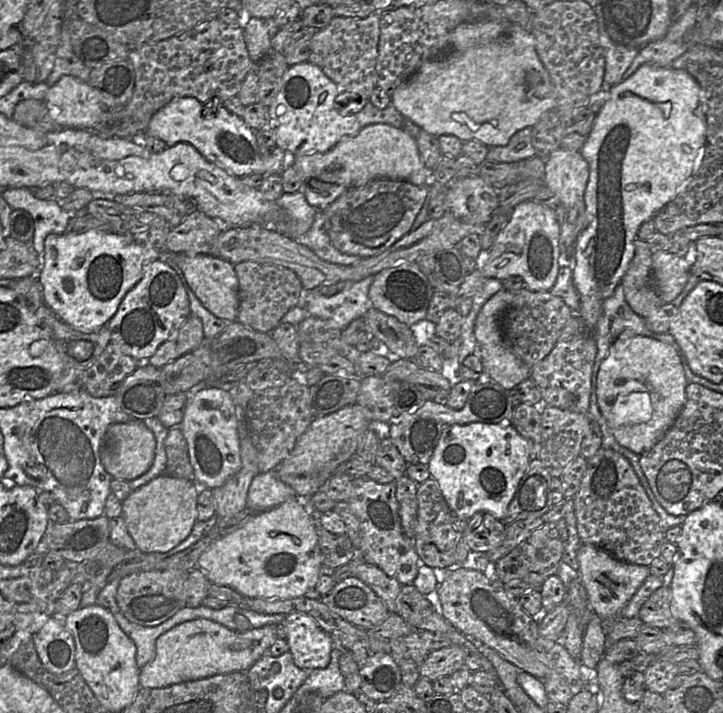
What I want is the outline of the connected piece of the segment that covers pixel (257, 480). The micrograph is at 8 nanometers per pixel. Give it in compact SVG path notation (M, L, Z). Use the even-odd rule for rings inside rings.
M276 470L258 473L254 476L248 489L246 507L254 512L274 508L297 493L292 487L282 482Z

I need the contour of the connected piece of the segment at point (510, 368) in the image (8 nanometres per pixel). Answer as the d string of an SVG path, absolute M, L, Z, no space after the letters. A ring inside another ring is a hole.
M501 289L495 293L479 311L474 328L477 352L481 358L483 374L489 376L492 381L506 390L515 388L520 382L529 378L531 370L512 352L501 327L501 320L514 299L514 293L515 291L506 289Z

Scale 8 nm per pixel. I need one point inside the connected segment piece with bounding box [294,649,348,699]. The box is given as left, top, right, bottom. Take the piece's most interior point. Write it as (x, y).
(327, 681)

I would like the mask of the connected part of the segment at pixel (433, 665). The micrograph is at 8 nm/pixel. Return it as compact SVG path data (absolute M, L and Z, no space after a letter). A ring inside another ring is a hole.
M459 645L432 651L419 665L420 677L431 682L444 676L450 677L464 665L468 655L468 650Z

